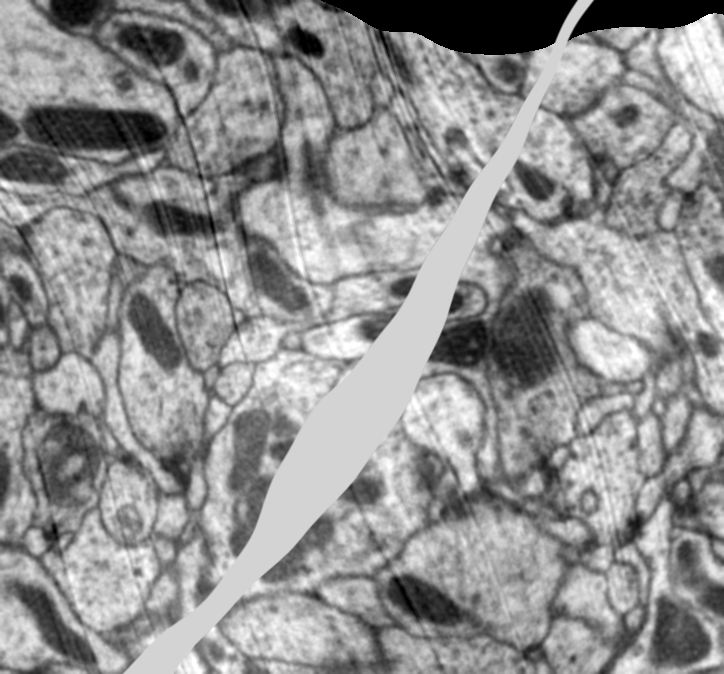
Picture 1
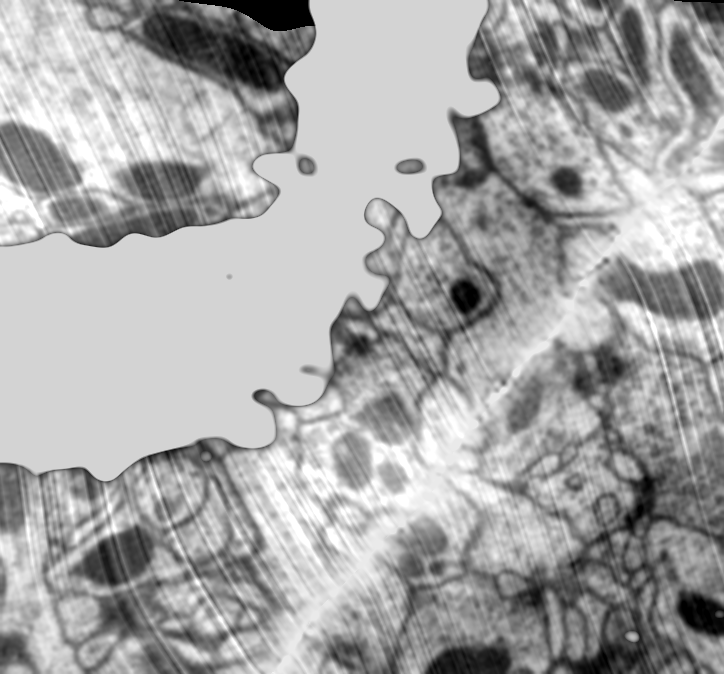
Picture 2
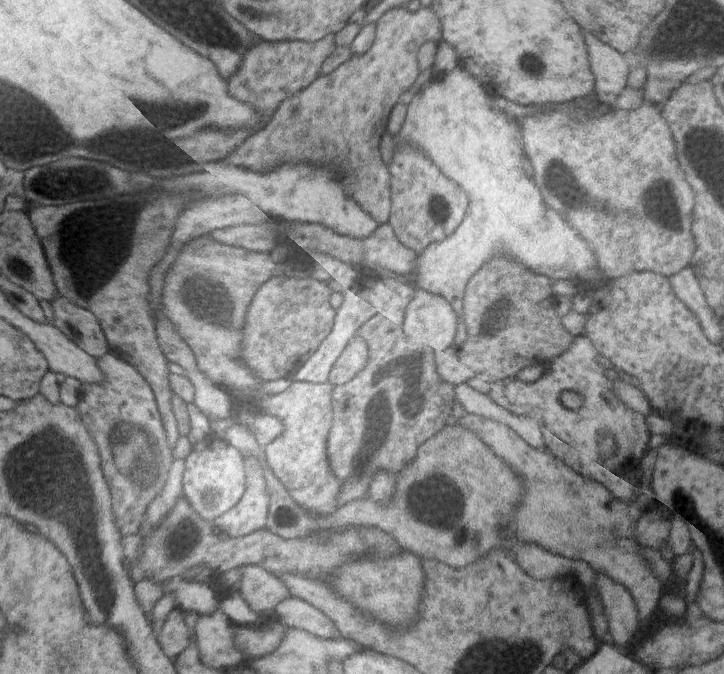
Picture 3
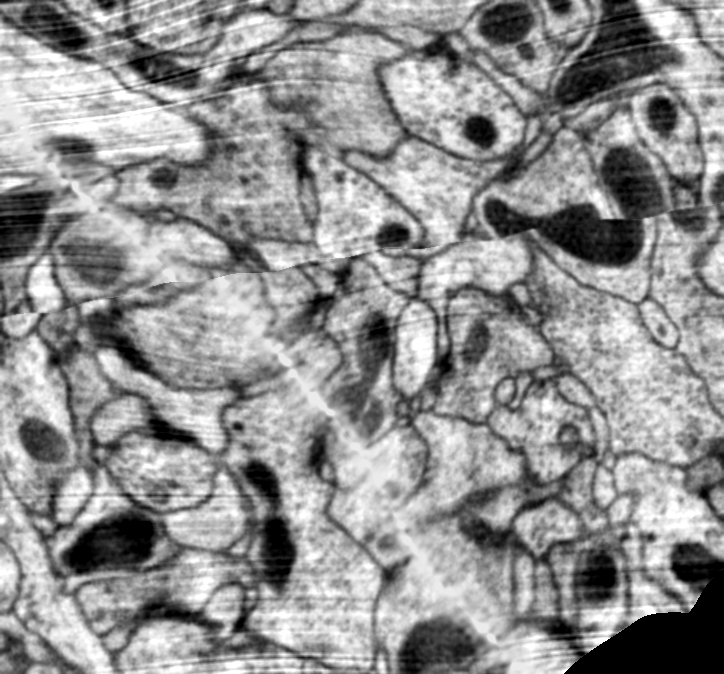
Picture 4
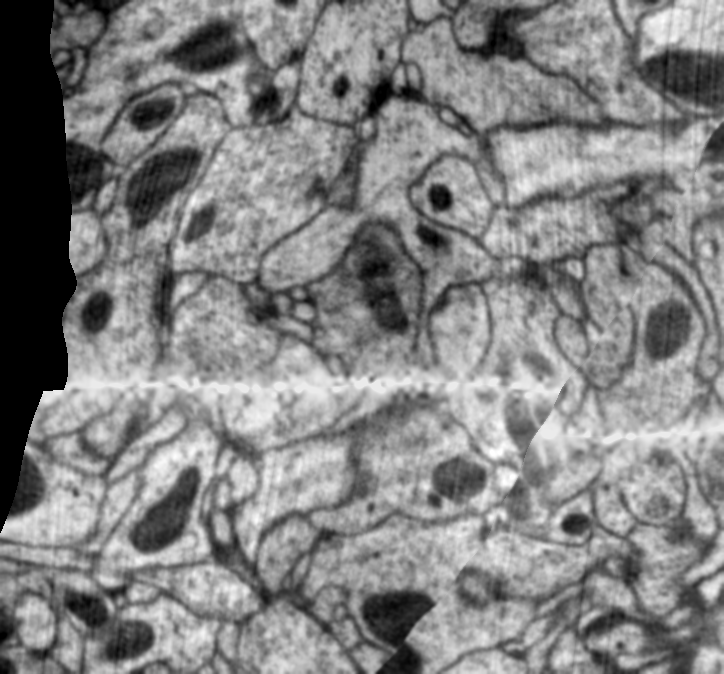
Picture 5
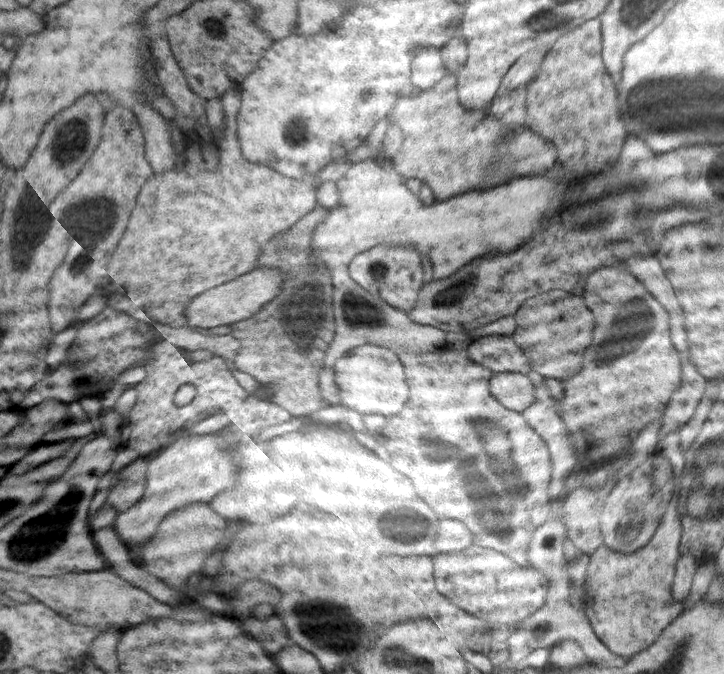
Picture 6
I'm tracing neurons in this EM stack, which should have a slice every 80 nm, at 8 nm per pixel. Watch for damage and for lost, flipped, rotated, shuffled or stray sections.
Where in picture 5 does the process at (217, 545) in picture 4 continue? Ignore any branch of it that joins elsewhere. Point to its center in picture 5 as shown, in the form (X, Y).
(612, 516)

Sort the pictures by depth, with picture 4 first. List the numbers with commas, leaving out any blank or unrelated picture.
4, 2, 3, 5, 6, 1

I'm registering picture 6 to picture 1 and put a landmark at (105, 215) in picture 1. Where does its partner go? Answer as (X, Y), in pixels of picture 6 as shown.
(670, 225)

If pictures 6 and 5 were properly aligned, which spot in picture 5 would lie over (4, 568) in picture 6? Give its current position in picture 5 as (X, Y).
(137, 557)

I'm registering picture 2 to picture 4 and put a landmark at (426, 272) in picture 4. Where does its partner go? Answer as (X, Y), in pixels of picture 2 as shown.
(461, 353)

